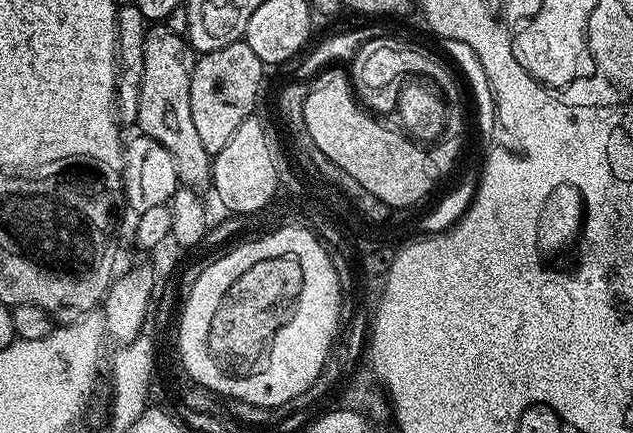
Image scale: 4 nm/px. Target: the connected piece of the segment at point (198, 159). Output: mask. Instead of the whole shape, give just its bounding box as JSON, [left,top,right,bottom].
[137,22,212,188]

